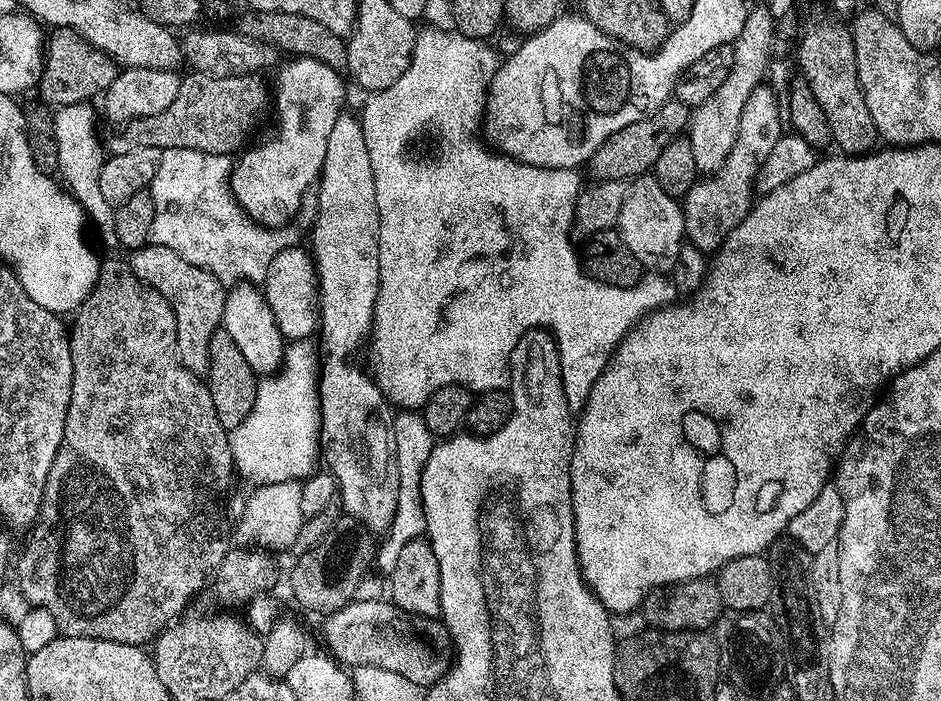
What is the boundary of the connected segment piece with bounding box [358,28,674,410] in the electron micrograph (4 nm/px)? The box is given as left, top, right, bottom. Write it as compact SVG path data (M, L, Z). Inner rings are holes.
M428 28L425 32L421 31L416 37L416 44L412 47L412 60L408 63L408 69L402 74L402 78L398 78L398 82L394 82L394 86L384 88L381 92L373 92L367 98L368 101L364 104L364 113L359 113L358 119L362 126L362 134L366 134L366 151L370 154L370 167L374 169L374 186L376 187L376 205L378 206L378 218L380 219L380 229L378 230L378 266L380 267L380 289L378 290L378 298L376 299L376 309L374 310L374 318L372 319L372 335L370 337L370 348L372 344L372 360L376 363L376 372L374 371L374 379L379 384L384 395L397 409L400 410L420 410L424 405L431 400L442 386L450 386L458 384L461 386L467 385L473 393L481 394L484 392L498 391L507 389L510 384L510 376L504 373L504 367L511 365L514 360L514 353L518 342L524 337L524 333L536 329L547 330L552 333L552 337L556 339L556 346L560 349L560 369L562 370L562 386L564 393L568 399L568 407L573 410L583 409L584 403L588 400L594 382L598 382L598 378L604 373L604 367L608 365L612 359L612 354L616 350L617 344L623 340L627 332L635 328L638 321L645 315L646 310L655 310L665 307L673 303L674 296L671 291L668 292L648 292L641 298L640 304L636 304L636 300L632 297L633 293L628 290L621 290L615 284L601 284L594 277L588 275L584 271L584 266L581 257L578 255L578 248L572 245L574 241L574 225L576 222L576 200L579 198L582 191L582 183L580 184L580 172L574 168L539 168L533 164L524 164L520 160L513 160L511 156L504 155L503 152L493 150L482 139L482 125L484 122L484 102L488 95L488 87L494 78L498 67L498 59L496 60L496 52L492 48L484 48L486 46L484 40L475 40L469 36L463 36L459 30L451 30L447 32L444 28ZM429 132L436 139L436 153L433 156L415 156L412 153L412 143L415 140L420 140Z

